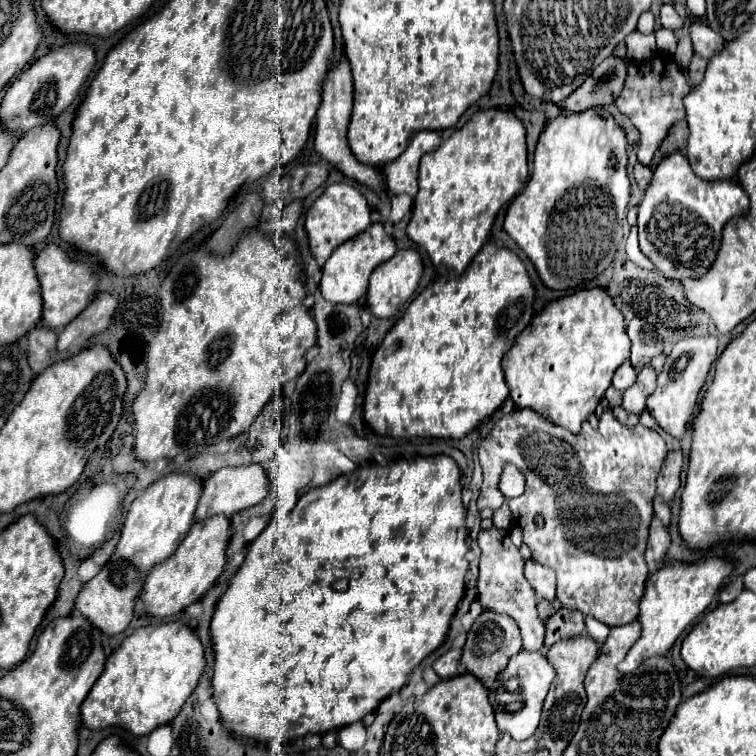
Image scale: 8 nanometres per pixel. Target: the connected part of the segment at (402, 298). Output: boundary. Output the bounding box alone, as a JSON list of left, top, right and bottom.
[367,248,423,318]

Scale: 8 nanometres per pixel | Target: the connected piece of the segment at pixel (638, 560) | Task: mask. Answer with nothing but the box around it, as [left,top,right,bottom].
[477,408,667,626]

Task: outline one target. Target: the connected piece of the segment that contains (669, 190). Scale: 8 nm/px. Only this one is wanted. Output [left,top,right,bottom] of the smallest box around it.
[637,152,749,282]

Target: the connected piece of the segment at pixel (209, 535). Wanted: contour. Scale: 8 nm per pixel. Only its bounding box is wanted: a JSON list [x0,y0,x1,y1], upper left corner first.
[141,516,231,616]

